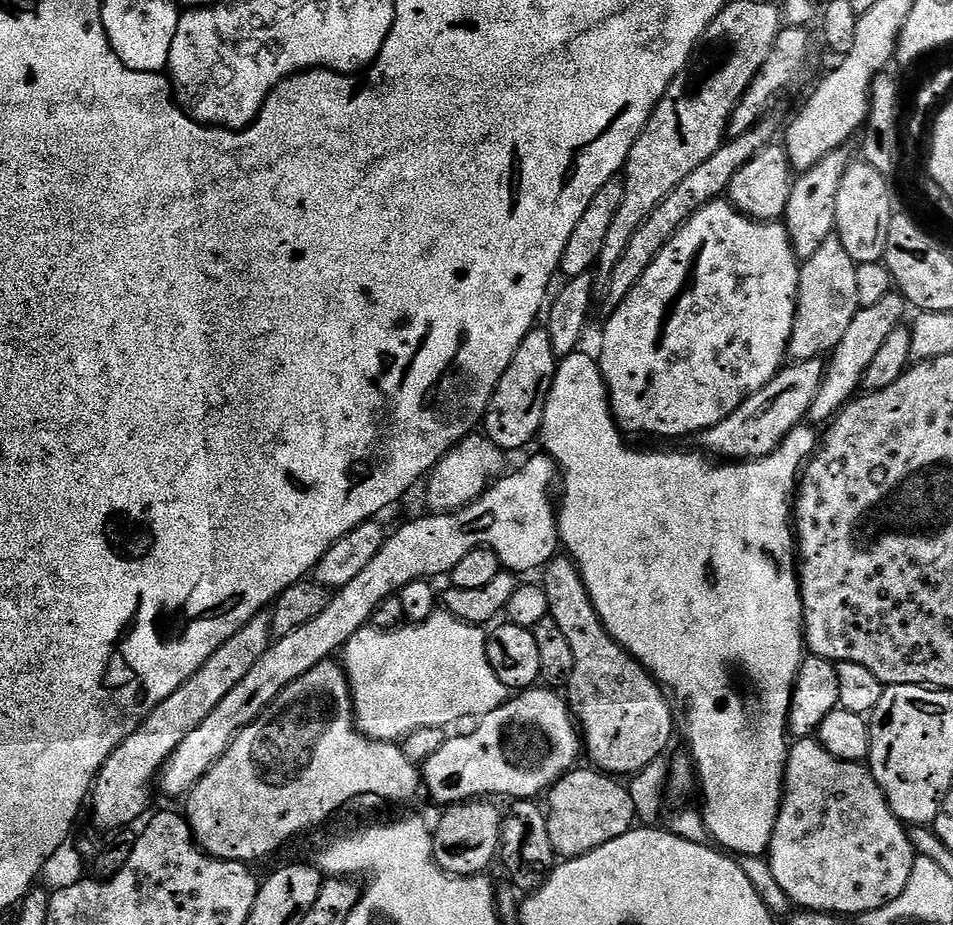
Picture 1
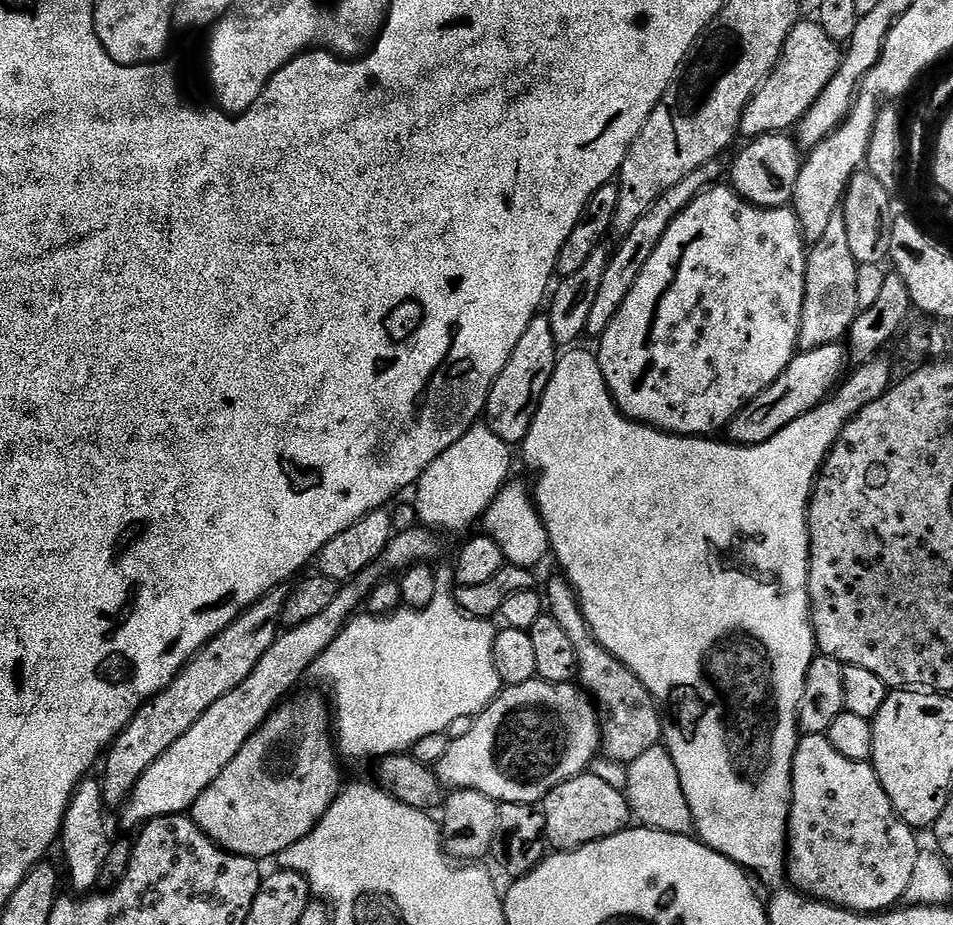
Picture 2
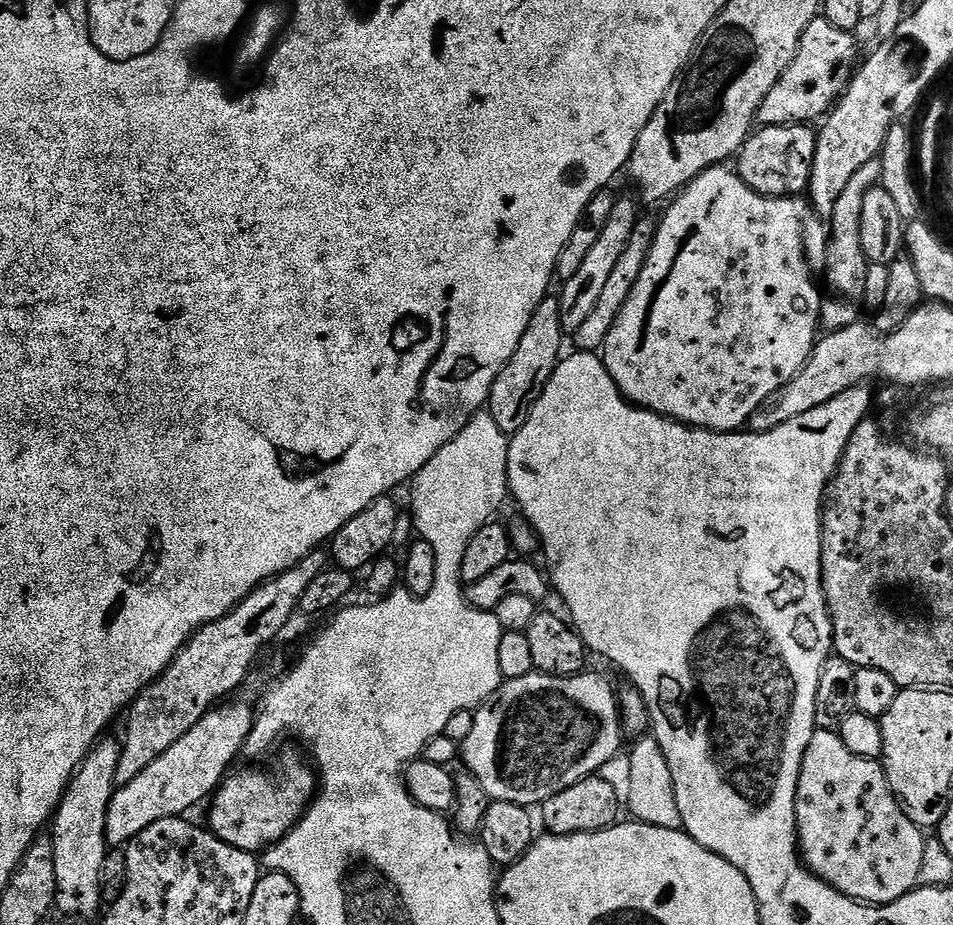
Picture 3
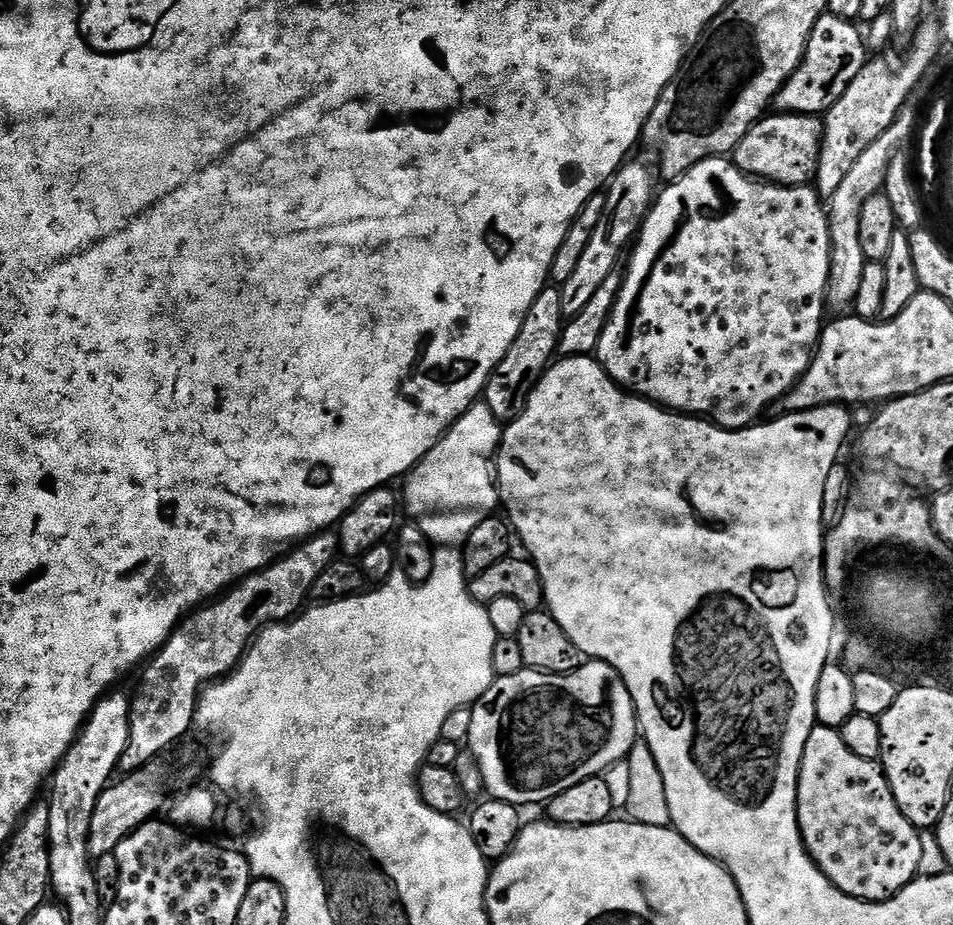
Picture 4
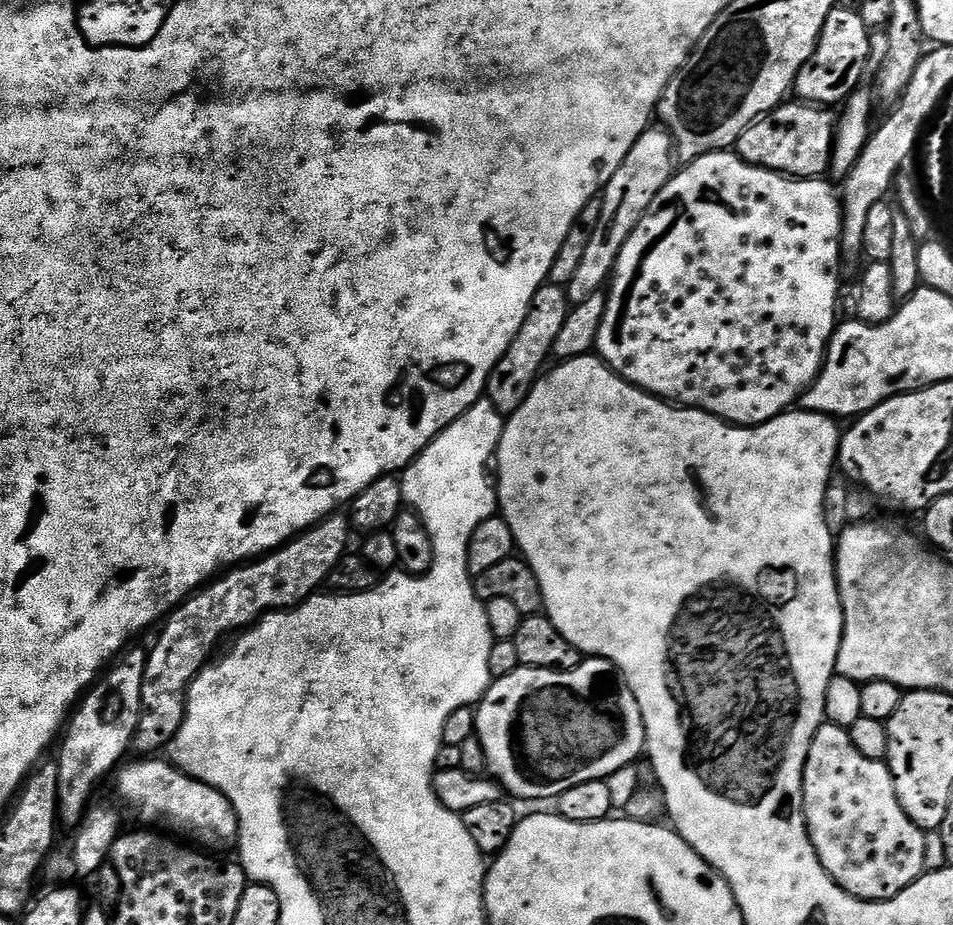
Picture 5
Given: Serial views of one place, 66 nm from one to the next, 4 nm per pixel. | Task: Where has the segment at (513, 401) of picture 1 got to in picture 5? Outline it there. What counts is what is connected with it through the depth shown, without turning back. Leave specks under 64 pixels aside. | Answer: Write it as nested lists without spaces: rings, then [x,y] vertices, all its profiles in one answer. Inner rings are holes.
[[[546,282],[538,294],[534,294],[534,302],[526,314],[526,322],[522,322],[522,330],[518,330],[514,342],[510,342],[506,354],[496,363],[488,379],[486,398],[501,414],[510,414],[526,402],[530,390],[545,371],[544,363],[549,363],[554,338],[558,338],[569,311],[568,290],[563,284]]]

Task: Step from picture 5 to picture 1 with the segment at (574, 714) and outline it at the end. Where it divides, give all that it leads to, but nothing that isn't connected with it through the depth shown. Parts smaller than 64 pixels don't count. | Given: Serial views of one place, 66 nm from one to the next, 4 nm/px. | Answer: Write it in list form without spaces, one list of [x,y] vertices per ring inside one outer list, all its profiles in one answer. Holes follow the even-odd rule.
[[[533,686],[523,689],[519,694],[513,695],[513,698],[505,699],[502,706],[498,706],[493,712],[487,712],[480,721],[478,730],[474,734],[460,737],[453,735],[451,738],[445,739],[442,750],[438,750],[438,754],[432,754],[427,762],[422,765],[422,784],[432,795],[432,800],[439,806],[451,806],[454,804],[462,804],[477,798],[496,798],[492,796],[508,796],[512,800],[531,800],[539,797],[541,794],[547,793],[556,781],[561,780],[567,772],[571,772],[577,767],[579,756],[582,756],[582,733],[578,727],[577,721],[574,719],[572,710],[568,706],[567,699],[559,691],[553,690],[547,686]]]

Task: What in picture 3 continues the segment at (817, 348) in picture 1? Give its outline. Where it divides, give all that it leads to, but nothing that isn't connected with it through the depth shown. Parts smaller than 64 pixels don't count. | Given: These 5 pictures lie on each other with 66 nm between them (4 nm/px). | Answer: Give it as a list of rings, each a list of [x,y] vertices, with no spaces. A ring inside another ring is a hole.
[[[879,159],[870,160],[852,178],[846,182],[846,190],[838,197],[827,225],[828,242],[822,257],[824,280],[822,276],[822,299],[818,324],[828,332],[837,332],[857,323],[864,308],[864,279],[869,260],[864,257],[860,241],[860,199],[869,188],[875,188],[880,182]]]

